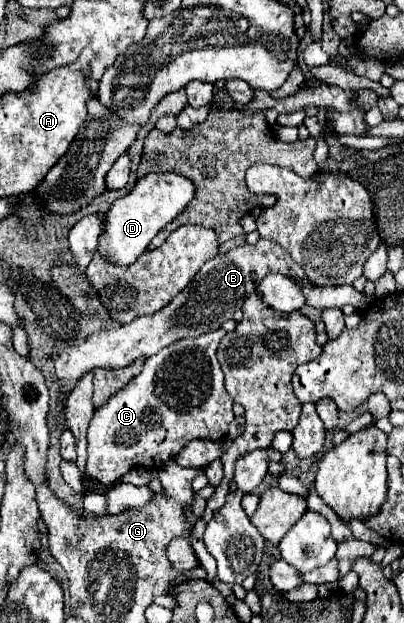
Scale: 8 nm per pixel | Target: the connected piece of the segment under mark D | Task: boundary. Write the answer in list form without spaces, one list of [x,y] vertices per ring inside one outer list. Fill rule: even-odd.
[[[148,173],[146,177],[138,179],[134,189],[112,203],[106,215],[106,229],[100,237],[98,249],[100,253],[118,265],[134,263],[148,243],[164,229],[176,215],[180,215],[188,203],[194,199],[196,187],[190,179],[176,173]]]

